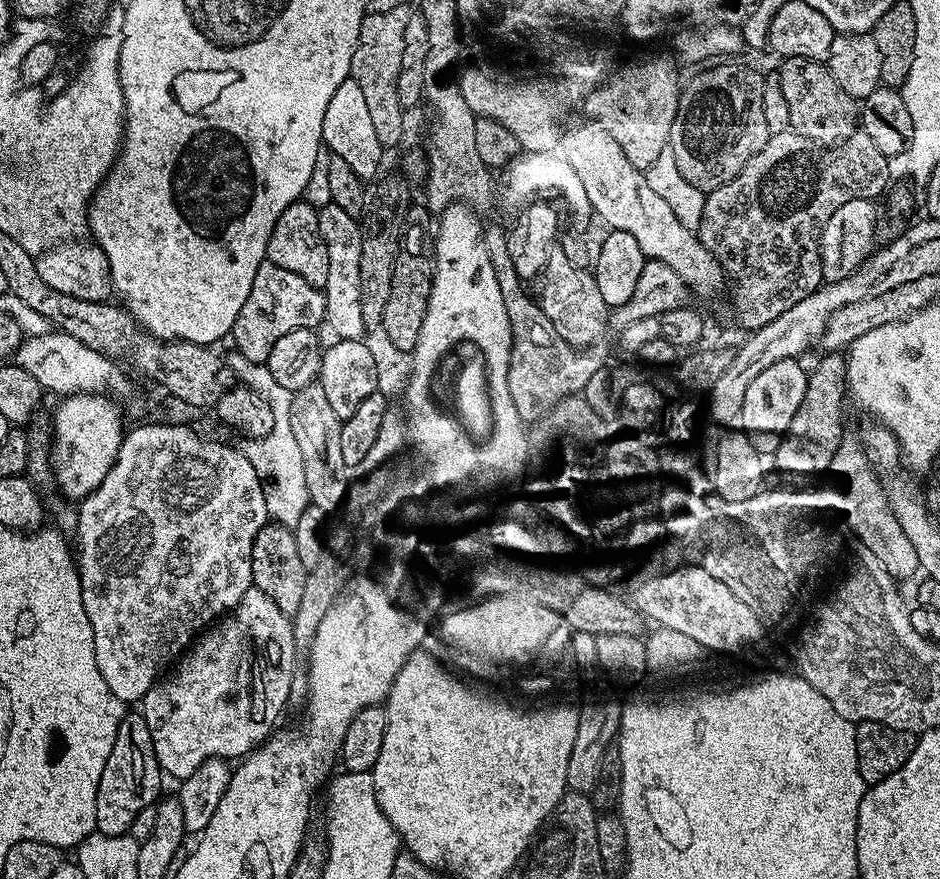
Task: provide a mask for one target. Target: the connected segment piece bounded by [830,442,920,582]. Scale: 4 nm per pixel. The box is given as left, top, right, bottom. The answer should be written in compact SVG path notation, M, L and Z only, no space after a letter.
M844 442L833 458L831 471L837 472L848 483L848 492L836 492L832 500L830 496L831 507L837 513L845 512L848 515L847 527L856 533L856 537L879 558L884 569L897 581L903 582L907 576L918 572L920 563L914 546L910 544L910 538L906 538L902 526L896 521L882 487L881 477L874 471L872 464L866 462L865 453L859 447L856 449L850 442Z

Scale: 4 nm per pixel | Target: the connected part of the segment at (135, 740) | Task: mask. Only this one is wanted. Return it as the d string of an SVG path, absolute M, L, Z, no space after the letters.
M125 711L118 726L118 734L114 738L114 750L110 750L110 758L106 758L106 770L102 770L102 778L98 782L96 831L114 836L127 833L134 818L146 806L157 803L161 795L160 779L162 779L160 763L154 754L150 726L146 726L143 711Z

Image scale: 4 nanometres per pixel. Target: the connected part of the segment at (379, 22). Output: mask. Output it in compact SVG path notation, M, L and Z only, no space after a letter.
M407 3L385 12L369 11L360 24L358 42L352 55L350 78L358 82L366 101L378 142L385 146L396 144L404 132L406 109L398 102L398 70L402 68L402 45L406 43L406 22L413 13Z

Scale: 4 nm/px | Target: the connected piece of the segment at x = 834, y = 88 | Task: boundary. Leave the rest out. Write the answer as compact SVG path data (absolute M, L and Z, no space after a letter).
M783 57L779 61L782 95L790 109L791 131L805 136L813 145L831 150L845 144L858 131L858 102L830 74L827 63L810 58Z

